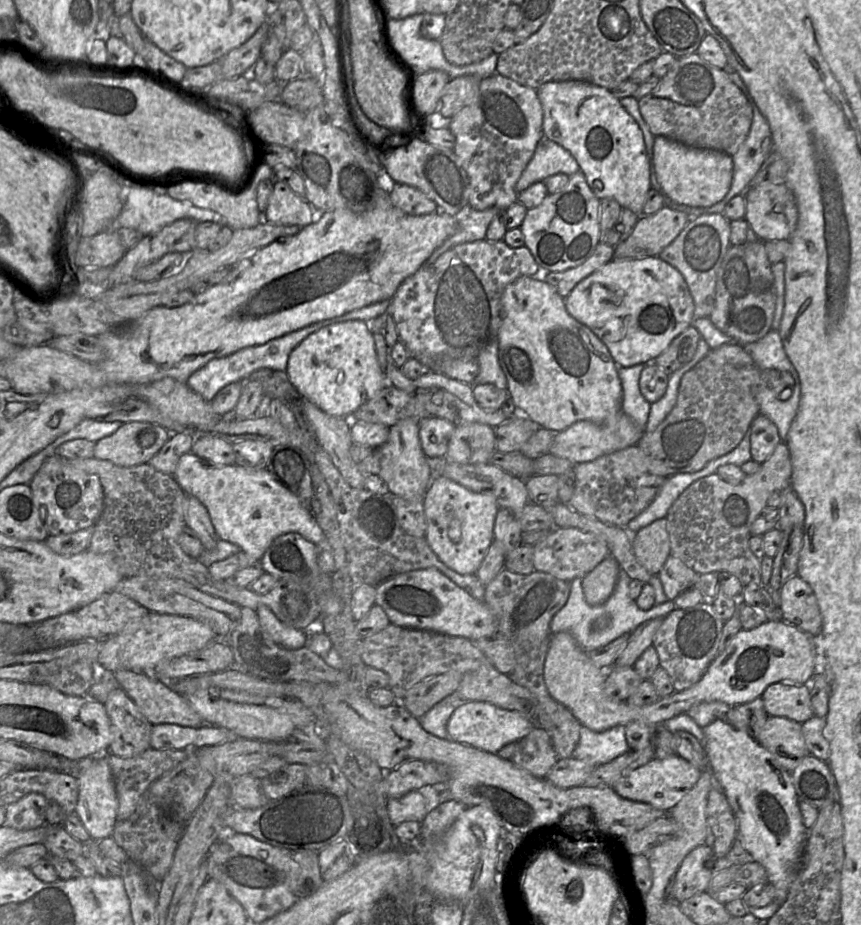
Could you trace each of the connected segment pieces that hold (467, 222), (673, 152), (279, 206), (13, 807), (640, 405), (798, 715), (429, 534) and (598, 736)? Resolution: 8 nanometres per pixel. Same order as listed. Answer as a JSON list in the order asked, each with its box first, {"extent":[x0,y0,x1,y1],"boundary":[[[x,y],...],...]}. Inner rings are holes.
[{"extent":[424,206,498,264],"boundary":[[[466,206],[454,216],[458,223],[456,232],[447,238],[424,264],[434,263],[439,256],[456,245],[486,239],[487,229],[498,212],[497,208],[478,211]]]},{"extent":[653,136,733,208],"boundary":[[[655,136],[653,162],[659,184],[676,203],[696,208],[711,207],[731,188],[733,160],[722,151],[690,147],[666,136]]]},{"extent":[263,181,319,227],"boundary":[[[275,181],[263,220],[273,224],[305,227],[315,221],[319,214],[304,198],[291,190],[283,181]]]},{"extent":[4,792,47,830],"boundary":[[[36,792],[28,793],[5,807],[4,825],[17,830],[32,830],[46,823],[47,799]]]},{"extent":[618,359,655,431],"boundary":[[[655,359],[618,369],[622,386],[621,410],[643,431],[647,424],[651,403],[642,396],[639,379],[642,370],[653,363]]]},{"extent":[761,683,814,724],"boundary":[[[774,683],[761,695],[768,716],[784,717],[800,724],[814,715],[809,688],[804,684]]]},{"extent":[424,476,500,574],"boundary":[[[434,476],[424,495],[426,541],[437,557],[459,574],[476,574],[494,539],[495,519],[500,509],[493,496],[474,492],[445,476]]]},{"extent":[572,725,629,765],"boundary":[[[617,725],[596,732],[585,726],[580,728],[580,739],[572,757],[589,764],[602,765],[629,751],[625,726]]]}]

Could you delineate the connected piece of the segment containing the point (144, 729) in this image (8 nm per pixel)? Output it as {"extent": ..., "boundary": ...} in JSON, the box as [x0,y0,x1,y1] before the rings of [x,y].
{"extent":[104,687,152,758],"boundary":[[[121,687],[109,693],[104,706],[112,731],[108,752],[131,758],[150,748],[152,724]]]}

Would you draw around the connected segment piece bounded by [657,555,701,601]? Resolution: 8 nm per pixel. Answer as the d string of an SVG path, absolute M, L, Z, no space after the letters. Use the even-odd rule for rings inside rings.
M670 555L657 574L669 601L694 586L701 574L689 568L681 559Z

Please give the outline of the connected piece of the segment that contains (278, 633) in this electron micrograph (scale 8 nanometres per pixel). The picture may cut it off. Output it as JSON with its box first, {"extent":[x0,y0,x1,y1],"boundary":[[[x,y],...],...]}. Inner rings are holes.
{"extent":[256,605,308,649],"boundary":[[[260,605],[256,612],[263,632],[276,644],[286,649],[305,646],[308,636],[305,631],[284,624],[265,605]]]}

